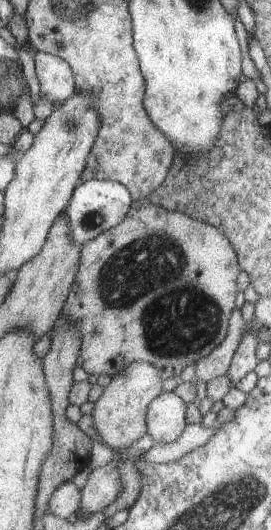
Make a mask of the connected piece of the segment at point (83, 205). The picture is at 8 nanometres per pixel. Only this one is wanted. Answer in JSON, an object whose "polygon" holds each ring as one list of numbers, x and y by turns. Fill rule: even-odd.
{"polygon":[[109,179,82,181,63,212,63,214,69,215,70,226,73,227,73,233,70,236,80,246,93,241,105,231,124,222,132,208,133,201,132,191,120,182,110,181]]}

